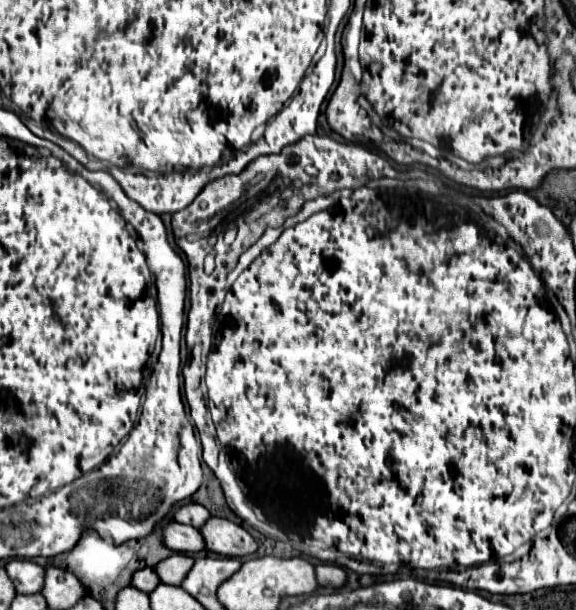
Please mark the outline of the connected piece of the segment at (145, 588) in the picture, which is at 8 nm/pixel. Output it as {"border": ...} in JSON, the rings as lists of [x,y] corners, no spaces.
{"border":[[[149,567],[137,571],[133,577],[133,587],[137,587],[143,593],[151,593],[159,583],[161,583],[159,575],[155,573],[155,569],[149,569]]]}

